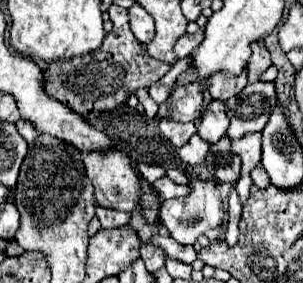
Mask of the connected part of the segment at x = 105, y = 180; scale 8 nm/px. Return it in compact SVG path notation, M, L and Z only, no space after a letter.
M123 149L109 151L107 155L87 153L83 163L85 173L95 187L97 205L115 211L133 211L137 207L137 173Z

